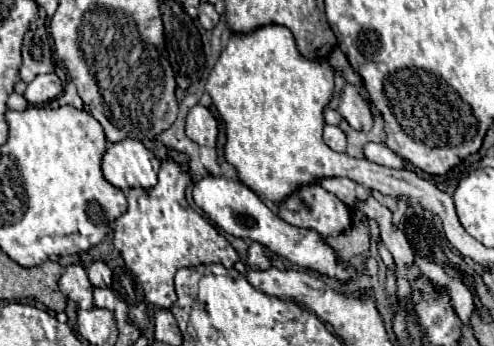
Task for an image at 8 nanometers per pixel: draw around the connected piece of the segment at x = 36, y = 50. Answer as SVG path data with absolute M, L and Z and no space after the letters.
M41 25L35 31L27 31L23 37L23 65L19 69L21 81L31 83L41 73L51 73L51 39L47 35L47 27Z

